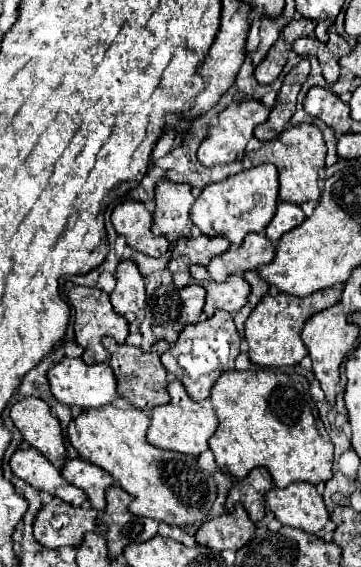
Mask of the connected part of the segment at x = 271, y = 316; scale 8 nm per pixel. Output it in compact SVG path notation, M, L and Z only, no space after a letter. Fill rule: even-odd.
M330 287L324 291L318 291L314 295L308 295L304 299L278 293L278 295L264 295L262 301L256 305L256 309L246 319L246 341L248 341L248 357L258 367L286 367L286 365L298 365L306 355L308 349L300 339L304 323L318 311L328 309L330 305L340 301L340 287Z

